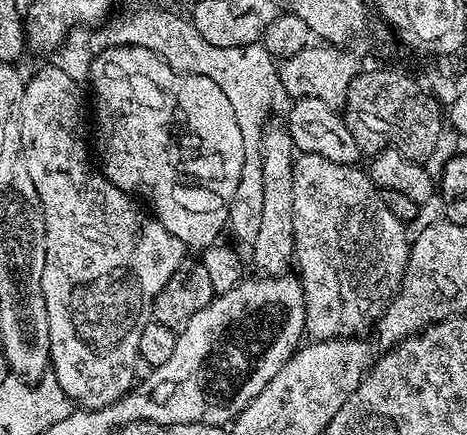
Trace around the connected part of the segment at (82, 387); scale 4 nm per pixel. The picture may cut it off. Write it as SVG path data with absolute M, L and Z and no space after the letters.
M59 65L53 67L41 67L33 76L28 76L23 101L21 102L21 152L23 153L23 165L27 165L27 174L35 184L35 193L41 209L41 221L45 229L45 256L43 257L43 297L47 305L47 329L49 330L49 362L51 373L59 381L63 393L78 408L92 409L94 407L106 407L122 399L128 391L133 390L135 380L138 378L137 367L139 368L139 337L143 333L143 325L151 322L153 314L153 299L167 285L171 273L179 269L179 265L186 262L187 248L179 237L167 233L167 229L148 210L140 211L137 208L138 200L130 192L121 191L117 186L105 178L104 174L89 160L91 147L85 144L85 111L87 115L87 103L81 100L82 84L76 79L67 77Z

